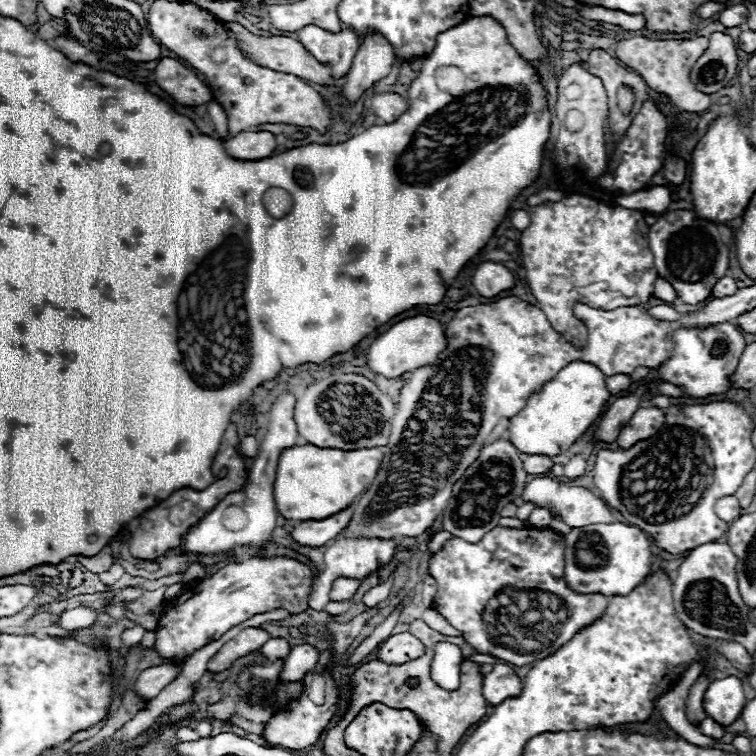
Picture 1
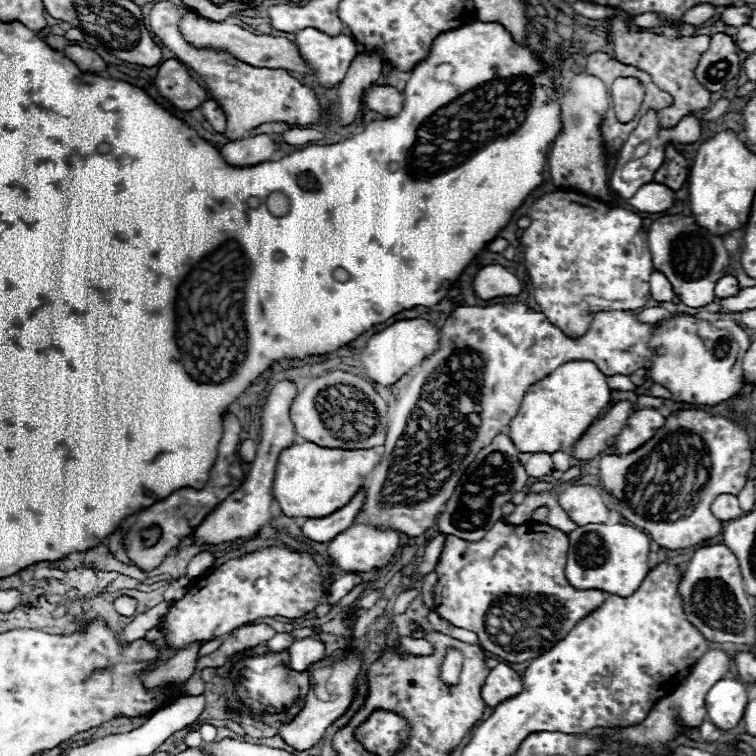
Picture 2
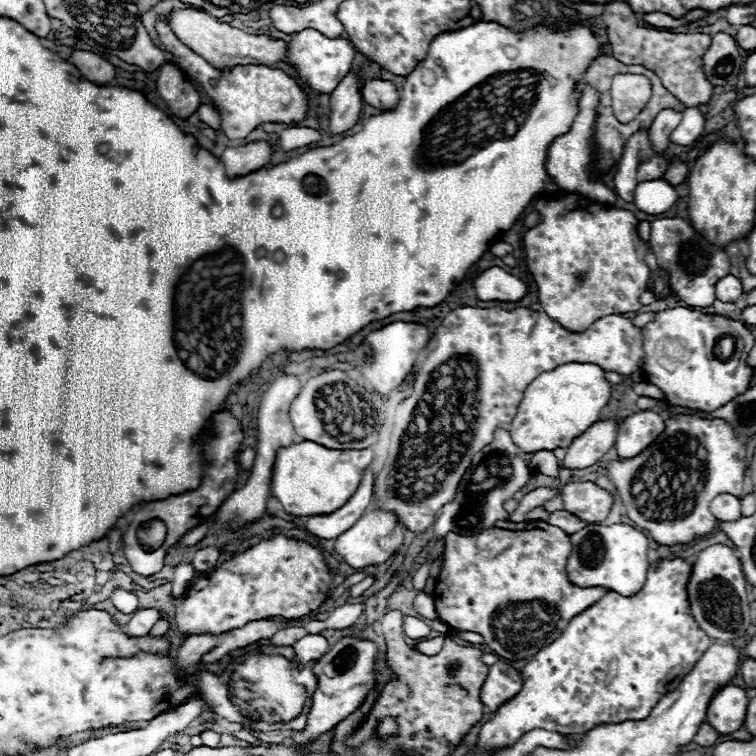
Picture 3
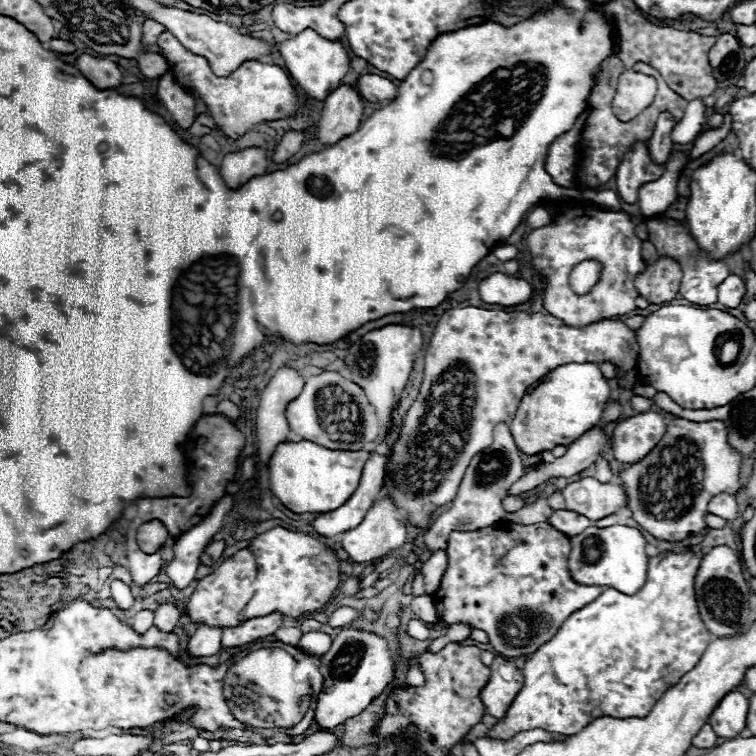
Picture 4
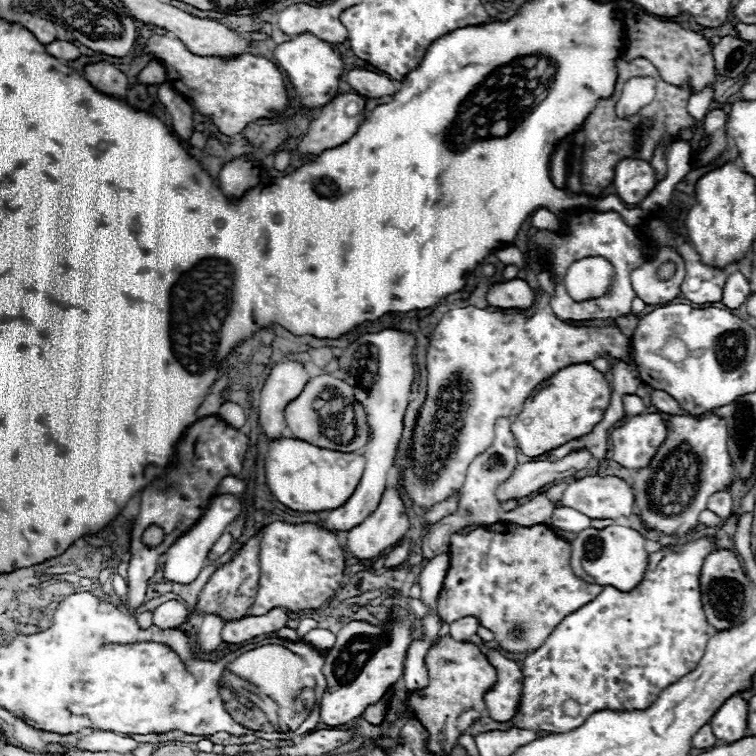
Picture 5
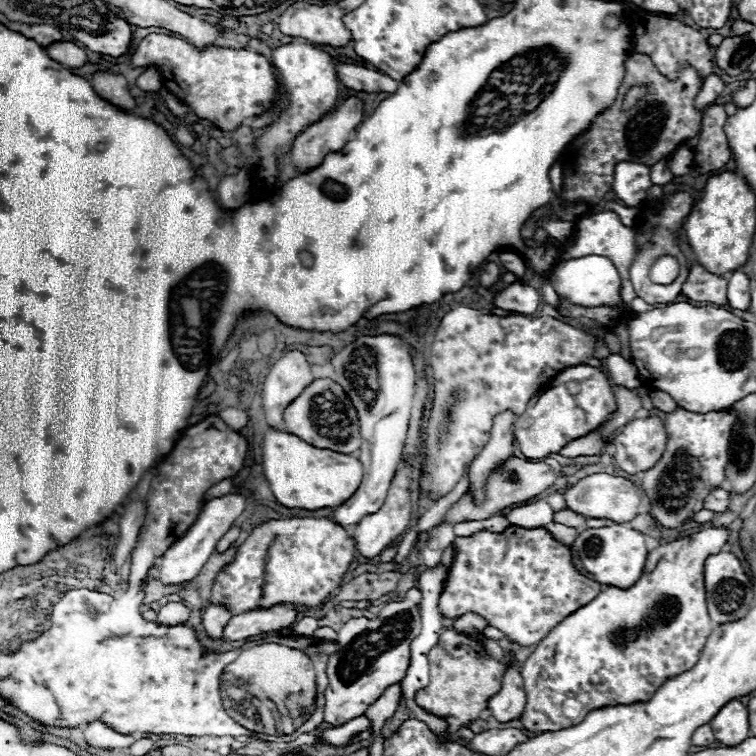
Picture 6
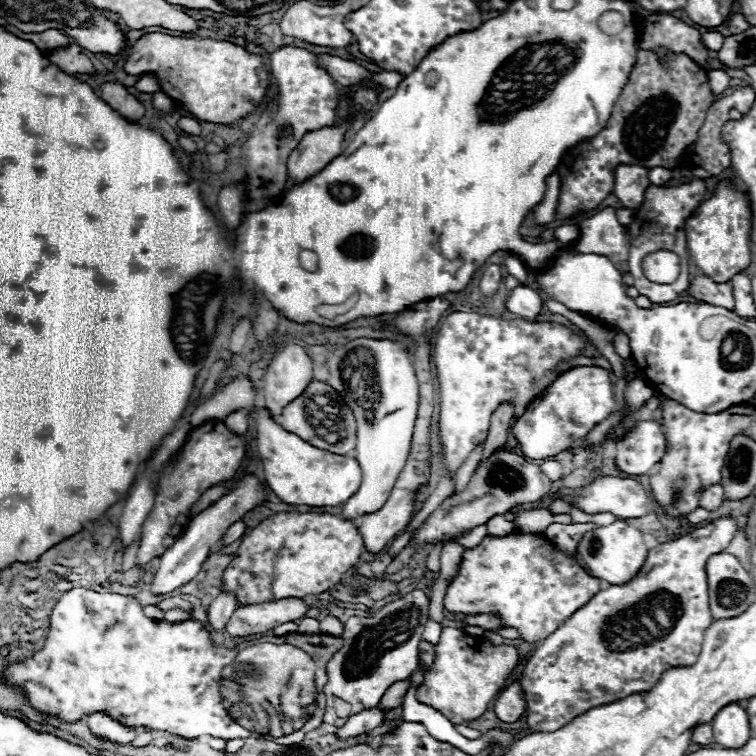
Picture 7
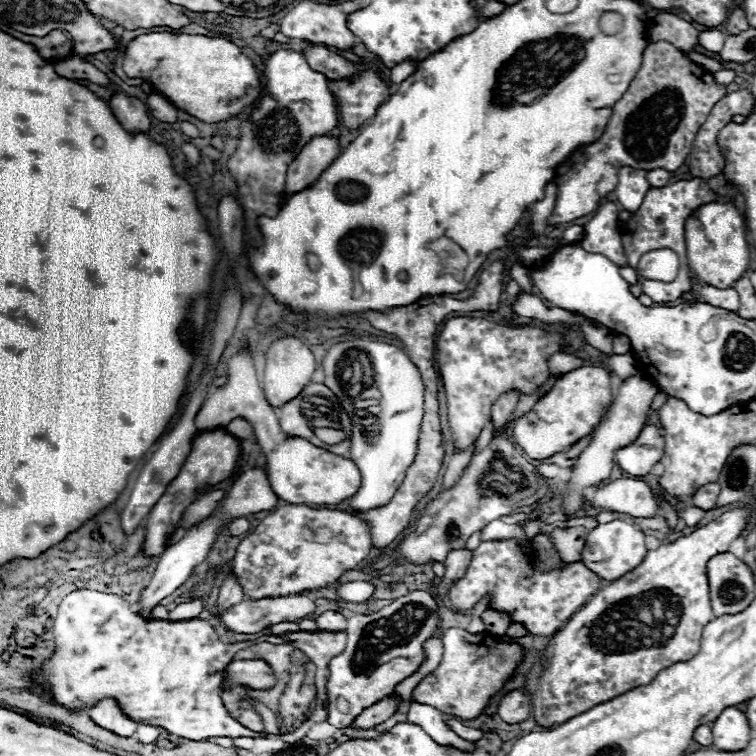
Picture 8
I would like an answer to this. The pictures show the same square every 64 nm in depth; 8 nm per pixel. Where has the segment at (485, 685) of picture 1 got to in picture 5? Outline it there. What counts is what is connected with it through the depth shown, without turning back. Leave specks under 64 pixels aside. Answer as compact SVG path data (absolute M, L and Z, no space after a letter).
M488 648L488 660L498 670L498 682L490 692L486 692L484 702L494 720L508 722L518 712L522 696L522 672L520 666L504 658L500 650Z

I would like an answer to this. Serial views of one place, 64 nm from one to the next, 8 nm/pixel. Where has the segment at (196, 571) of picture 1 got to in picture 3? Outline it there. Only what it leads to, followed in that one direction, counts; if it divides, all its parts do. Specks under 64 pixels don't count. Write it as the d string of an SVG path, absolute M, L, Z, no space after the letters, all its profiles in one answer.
M208 546L208 548L202 548L194 554L192 558L192 566L194 570L200 570L200 572L210 572L216 568L218 564L218 558L220 558L220 548L216 546Z

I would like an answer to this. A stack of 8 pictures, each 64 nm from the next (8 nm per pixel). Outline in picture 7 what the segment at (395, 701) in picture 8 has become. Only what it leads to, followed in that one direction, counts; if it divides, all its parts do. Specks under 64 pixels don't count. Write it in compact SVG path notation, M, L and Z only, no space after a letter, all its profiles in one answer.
M374 706L374 708L362 710L360 714L350 716L348 722L342 728L338 728L336 734L340 738L350 738L350 736L356 736L356 734L364 734L364 732L370 732L370 730L378 728L384 718L386 718L386 714L378 706Z

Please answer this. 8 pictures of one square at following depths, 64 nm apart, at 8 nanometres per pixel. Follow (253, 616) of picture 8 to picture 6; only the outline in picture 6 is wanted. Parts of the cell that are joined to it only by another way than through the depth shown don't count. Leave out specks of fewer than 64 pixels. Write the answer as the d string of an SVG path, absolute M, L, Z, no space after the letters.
M276 604L270 608L256 608L232 616L224 628L224 640L242 640L270 630L280 630L290 626L298 616L296 606Z

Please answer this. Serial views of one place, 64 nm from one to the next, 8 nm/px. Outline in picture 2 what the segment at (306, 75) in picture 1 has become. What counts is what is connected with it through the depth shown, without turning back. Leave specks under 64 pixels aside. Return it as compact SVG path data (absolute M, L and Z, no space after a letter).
M188 12L180 18L178 22L178 30L180 34L186 38L186 42L190 42L192 46L198 48L214 48L214 50L226 50L230 52L236 60L252 64L252 66L266 66L266 68L284 68L284 70L292 70L298 74L308 74L310 68L306 66L306 62L300 58L298 48L294 46L294 42L286 40L286 38L274 38L274 36L266 36L266 34L252 34L236 24L230 22L214 22L210 18L204 18L196 12Z

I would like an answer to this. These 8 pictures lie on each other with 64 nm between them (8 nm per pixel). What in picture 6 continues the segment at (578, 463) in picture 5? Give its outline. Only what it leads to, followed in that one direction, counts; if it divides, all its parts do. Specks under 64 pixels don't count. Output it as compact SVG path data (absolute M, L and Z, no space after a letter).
M508 458L502 464L502 470L496 470L494 474L490 474L488 482L486 482L486 500L484 504L476 504L472 500L472 494L464 494L444 516L442 522L448 524L458 524L458 522L468 522L468 520L486 520L498 512L502 512L504 508L512 506L512 504L520 504L526 502L530 498L540 496L544 490L548 490L554 484L554 474L550 472L550 468L546 466L546 462L530 462L526 458Z

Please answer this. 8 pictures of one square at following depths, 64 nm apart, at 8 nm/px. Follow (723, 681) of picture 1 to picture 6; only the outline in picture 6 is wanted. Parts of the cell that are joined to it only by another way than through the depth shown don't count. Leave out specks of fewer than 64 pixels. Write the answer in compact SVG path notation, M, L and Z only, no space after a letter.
M730 700L710 720L714 736L724 746L738 746L750 736L748 730L748 708L740 700Z

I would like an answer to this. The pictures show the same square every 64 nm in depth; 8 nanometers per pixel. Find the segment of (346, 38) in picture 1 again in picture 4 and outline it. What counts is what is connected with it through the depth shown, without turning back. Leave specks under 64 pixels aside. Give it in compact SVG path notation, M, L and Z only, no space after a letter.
M304 30L300 34L296 34L290 40L284 40L278 44L278 52L284 60L284 66L288 70L288 74L292 76L292 80L304 90L304 94L312 100L326 100L330 96L332 90L336 90L340 86L340 80L346 76L348 72L348 52L340 42L330 42L322 36L318 36L314 30Z

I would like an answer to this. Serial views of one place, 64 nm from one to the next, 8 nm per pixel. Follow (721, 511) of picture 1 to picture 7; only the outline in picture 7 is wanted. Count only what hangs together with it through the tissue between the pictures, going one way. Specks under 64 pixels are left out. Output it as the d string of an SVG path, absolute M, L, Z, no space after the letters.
M714 484L710 488L706 488L702 492L702 498L700 498L700 506L706 508L706 510L716 510L720 504L724 502L724 490L720 484Z

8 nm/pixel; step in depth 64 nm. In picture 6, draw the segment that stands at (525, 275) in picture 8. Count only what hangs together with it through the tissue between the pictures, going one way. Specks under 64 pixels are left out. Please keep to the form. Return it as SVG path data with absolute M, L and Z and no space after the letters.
M503 251L499 255L502 266L519 278L521 278L527 269L524 258L515 251Z

